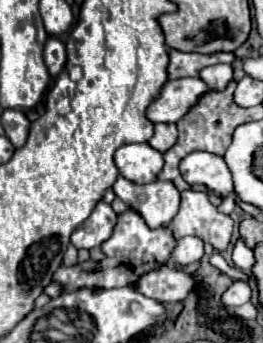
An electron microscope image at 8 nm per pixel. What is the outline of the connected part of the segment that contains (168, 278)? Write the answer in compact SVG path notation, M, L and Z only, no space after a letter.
M164 264L154 272L146 272L146 276L142 276L134 288L158 302L182 302L194 290L194 286L196 280L192 274Z

